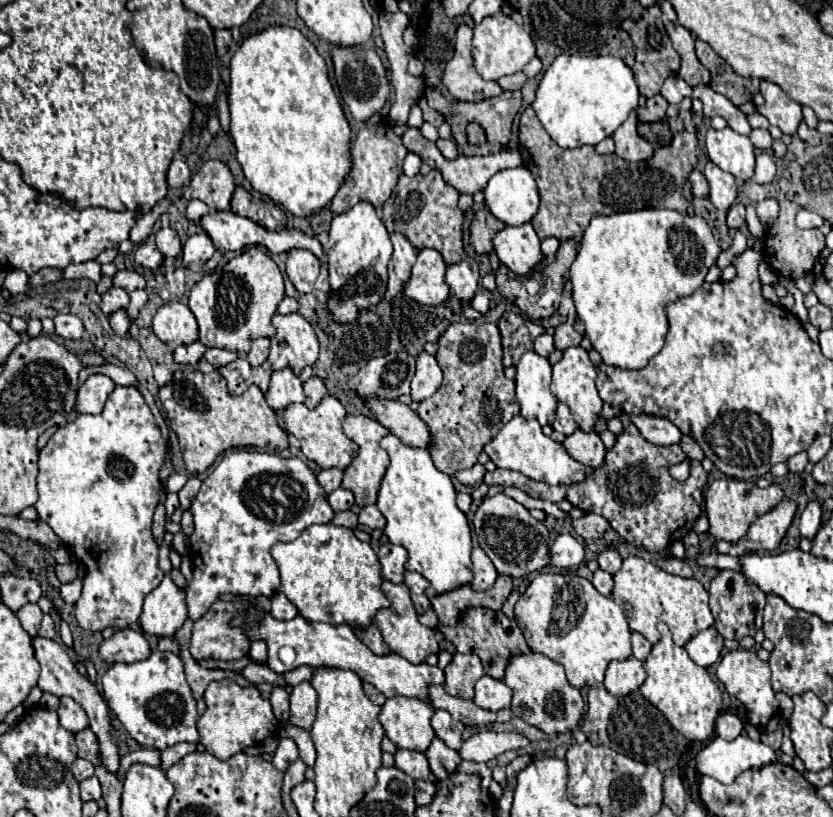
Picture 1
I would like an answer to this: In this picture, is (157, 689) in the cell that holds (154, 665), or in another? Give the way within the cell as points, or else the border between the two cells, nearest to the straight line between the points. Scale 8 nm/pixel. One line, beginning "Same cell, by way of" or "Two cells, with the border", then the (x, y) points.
Same cell, by way of (161, 675)

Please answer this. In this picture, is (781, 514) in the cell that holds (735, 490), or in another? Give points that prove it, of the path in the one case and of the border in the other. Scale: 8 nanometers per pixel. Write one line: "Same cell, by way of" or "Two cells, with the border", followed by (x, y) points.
Two cells, with the border (742, 539), (748, 533), (752, 523), (756, 522), (756, 519), (765, 515), (768, 511), (772, 511), (785, 498)

